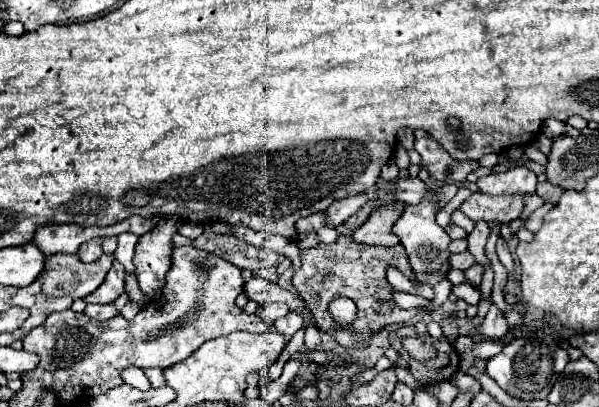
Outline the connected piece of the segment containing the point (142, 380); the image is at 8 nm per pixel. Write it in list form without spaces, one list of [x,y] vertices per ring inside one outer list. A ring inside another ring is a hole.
[[[128,368],[122,372],[122,380],[134,388],[140,388],[140,390],[148,390],[150,388],[150,382],[148,378],[144,376],[144,370],[138,370],[138,368]]]

